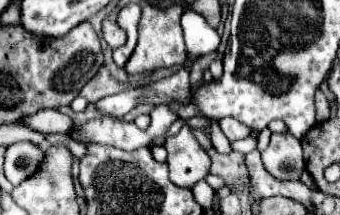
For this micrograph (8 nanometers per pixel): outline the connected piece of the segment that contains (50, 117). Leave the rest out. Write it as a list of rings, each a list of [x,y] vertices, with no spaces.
[[[40,110],[34,116],[26,116],[26,126],[44,134],[70,134],[74,130],[74,120],[58,110]]]

